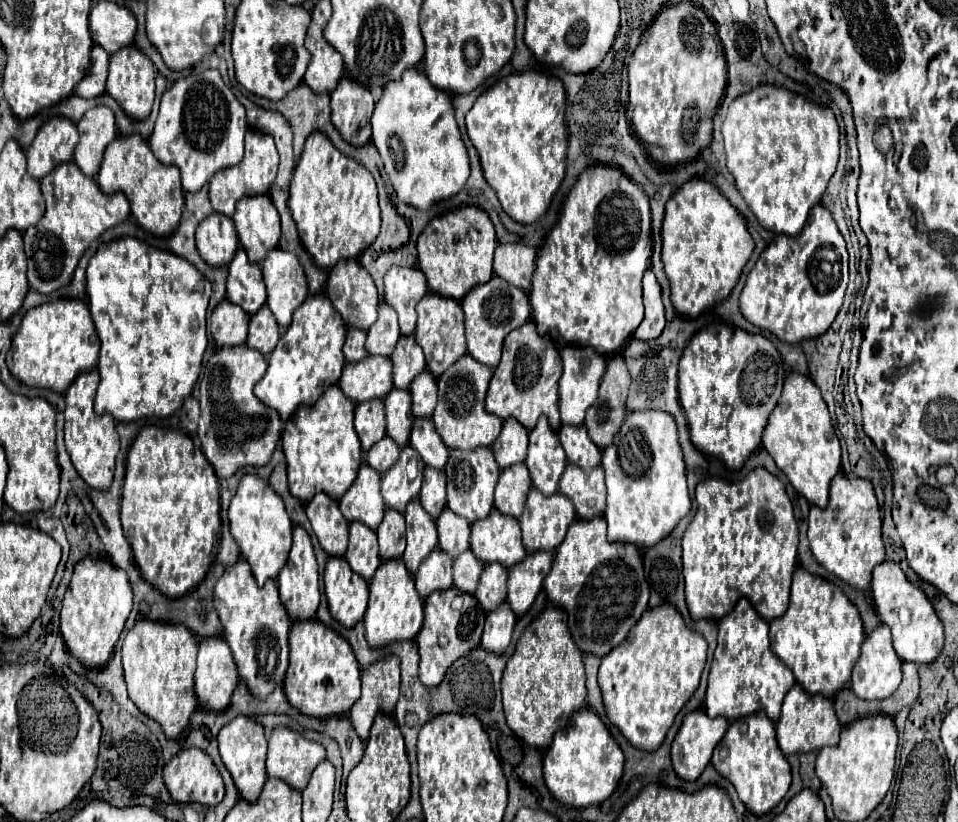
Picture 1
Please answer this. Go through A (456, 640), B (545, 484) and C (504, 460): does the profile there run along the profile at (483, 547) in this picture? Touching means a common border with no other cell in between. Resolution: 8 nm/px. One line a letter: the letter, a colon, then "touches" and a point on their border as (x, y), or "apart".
A: apart
B: apart
C: apart

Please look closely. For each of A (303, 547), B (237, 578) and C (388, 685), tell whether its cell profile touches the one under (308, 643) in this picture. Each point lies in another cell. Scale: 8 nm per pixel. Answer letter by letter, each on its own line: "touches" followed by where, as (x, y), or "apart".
A: touches (303, 619)
B: touches (289, 654)
C: touches (359, 695)

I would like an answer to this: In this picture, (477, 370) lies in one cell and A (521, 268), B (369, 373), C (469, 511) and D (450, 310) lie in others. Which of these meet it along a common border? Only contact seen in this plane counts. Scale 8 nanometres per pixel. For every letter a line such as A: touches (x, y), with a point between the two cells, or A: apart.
A: apart
B: apart
C: touches (470, 450)
D: touches (451, 365)

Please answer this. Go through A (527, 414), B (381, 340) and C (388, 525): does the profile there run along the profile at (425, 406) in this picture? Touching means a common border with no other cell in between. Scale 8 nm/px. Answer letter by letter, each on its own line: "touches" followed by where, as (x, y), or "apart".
A: apart
B: apart
C: apart

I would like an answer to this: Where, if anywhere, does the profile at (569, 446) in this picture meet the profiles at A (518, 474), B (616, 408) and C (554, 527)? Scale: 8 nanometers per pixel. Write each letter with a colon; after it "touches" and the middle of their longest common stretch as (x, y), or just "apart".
A: apart
B: touches (590, 438)
C: apart

